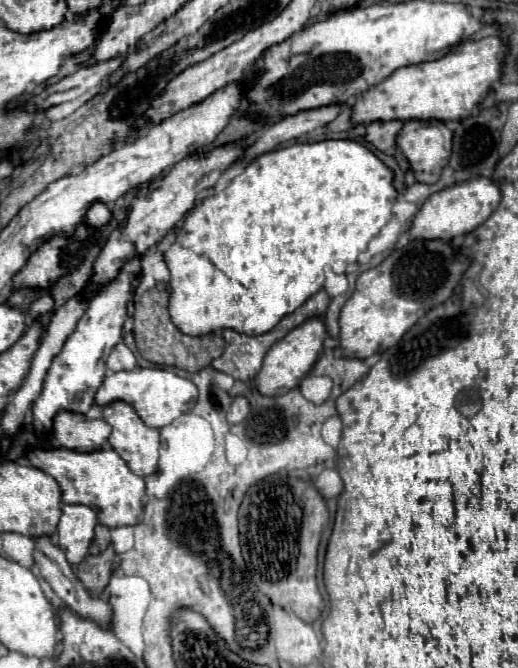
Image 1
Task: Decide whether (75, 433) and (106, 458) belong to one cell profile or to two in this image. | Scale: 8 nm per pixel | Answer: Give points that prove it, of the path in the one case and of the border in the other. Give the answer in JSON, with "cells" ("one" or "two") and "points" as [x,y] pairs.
{"cells":"two","points":[[57,445],[63,448],[68,448],[69,450],[90,452],[91,450],[98,450],[99,448],[102,448],[104,447],[104,445],[107,444]]}

